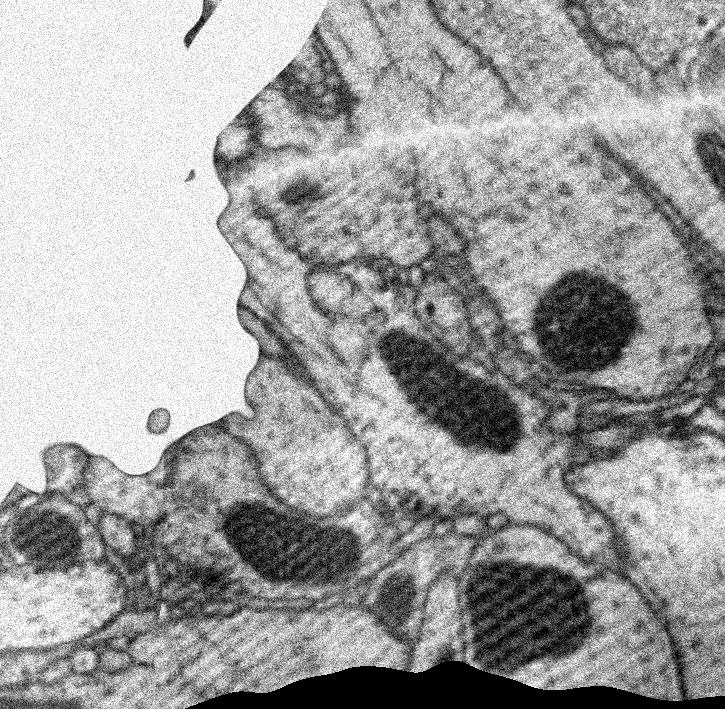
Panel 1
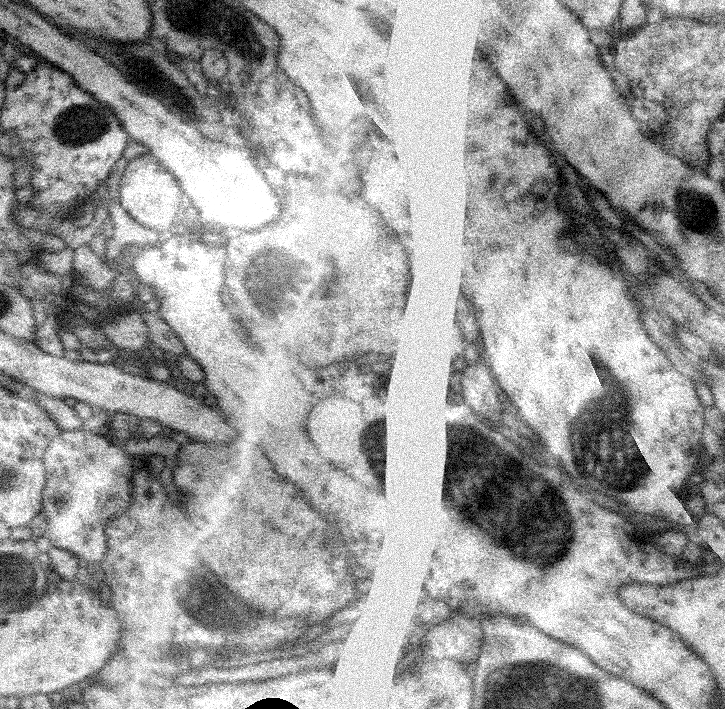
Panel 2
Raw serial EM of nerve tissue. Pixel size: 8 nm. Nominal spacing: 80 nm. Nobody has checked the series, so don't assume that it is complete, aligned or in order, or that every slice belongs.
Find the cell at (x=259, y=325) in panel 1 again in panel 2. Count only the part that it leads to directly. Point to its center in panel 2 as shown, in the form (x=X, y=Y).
(x=103, y=386)

